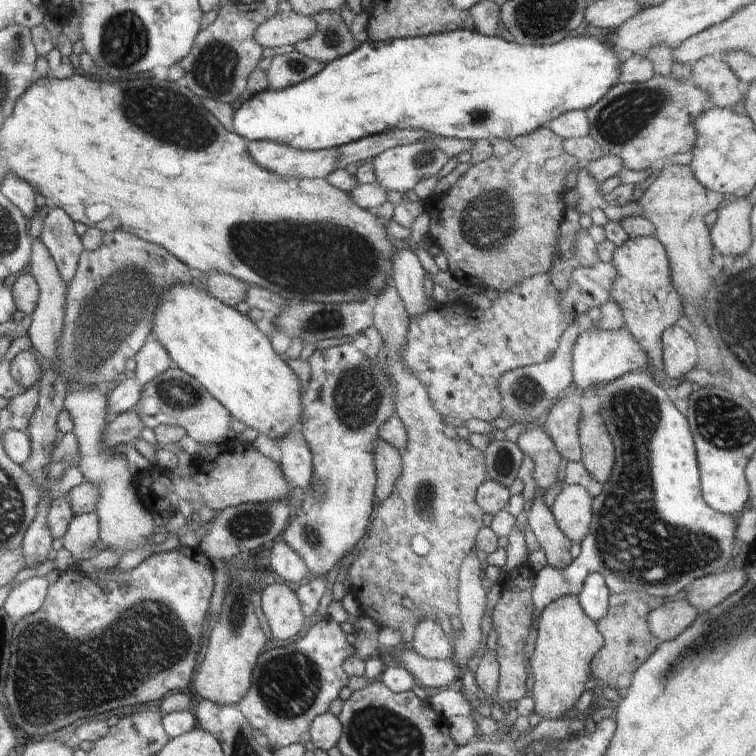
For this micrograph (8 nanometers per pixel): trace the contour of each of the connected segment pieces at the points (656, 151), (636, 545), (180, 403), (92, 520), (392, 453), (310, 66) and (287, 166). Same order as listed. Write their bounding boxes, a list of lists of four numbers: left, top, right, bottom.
[[584,75,709,170],[531,371,738,618],[135,366,236,445],[62,513,99,570],[374,437,401,503],[267,49,325,89],[247,141,337,179]]

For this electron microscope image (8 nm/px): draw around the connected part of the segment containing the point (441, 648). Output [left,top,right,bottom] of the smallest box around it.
[410,617,453,659]

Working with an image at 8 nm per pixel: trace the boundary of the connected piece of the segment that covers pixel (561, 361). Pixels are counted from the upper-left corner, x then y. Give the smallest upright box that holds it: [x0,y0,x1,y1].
[499,321,582,425]

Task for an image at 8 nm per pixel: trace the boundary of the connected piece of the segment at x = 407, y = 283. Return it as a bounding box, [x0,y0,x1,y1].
[391,249,426,317]

